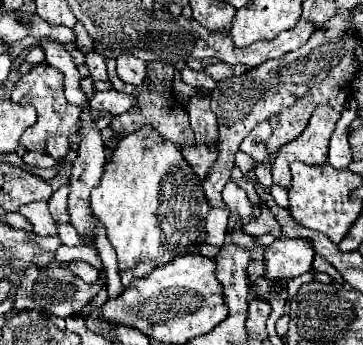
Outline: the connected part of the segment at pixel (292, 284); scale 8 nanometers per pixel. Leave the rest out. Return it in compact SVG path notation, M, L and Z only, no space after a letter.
M310 271L310 273L305 273L296 278L291 278L286 281L288 301L290 301L298 292L300 287L310 281L313 281L314 271Z

